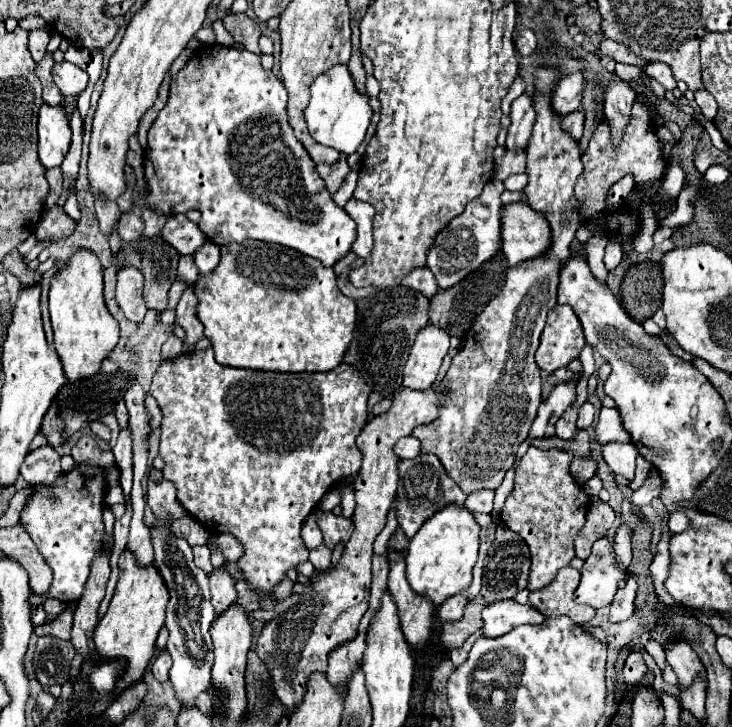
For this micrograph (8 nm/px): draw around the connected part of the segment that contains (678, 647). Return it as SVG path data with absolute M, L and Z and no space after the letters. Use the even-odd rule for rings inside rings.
M666 641L664 651L666 651L666 661L674 669L682 685L690 685L696 673L706 677L704 665L696 657L694 649L690 645L684 645L684 641Z

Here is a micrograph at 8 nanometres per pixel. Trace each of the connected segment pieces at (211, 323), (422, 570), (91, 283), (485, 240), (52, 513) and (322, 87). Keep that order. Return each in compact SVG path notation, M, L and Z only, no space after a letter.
M252 239L224 245L220 247L220 255L216 271L198 277L194 283L198 319L204 323L204 335L212 341L218 363L278 373L324 373L342 363L356 329L356 301L338 289L332 267L324 267L320 261L294 249Z
M446 505L440 513L428 517L428 521L418 529L410 541L406 555L406 577L410 587L432 599L434 605L444 603L448 597L466 589L472 581L472 567L478 559L480 547L480 525L474 513L460 505Z
M78 247L66 265L50 281L50 317L54 329L54 347L70 381L98 373L102 359L114 349L120 337L116 319L104 305L104 279L100 259L84 247Z
M500 179L489 181L479 197L474 199L460 217L454 217L432 241L428 249L426 267L434 273L438 285L448 289L462 281L468 273L478 269L486 259L490 259L500 247L500 209L502 201L500 195L504 191L504 183Z
M78 463L72 471L62 473L52 485L36 485L34 493L28 495L20 515L20 525L34 539L36 547L48 567L54 573L48 593L30 595L32 605L42 605L46 599L58 599L62 603L80 601L84 585L90 575L90 565L96 557L104 555L104 497L108 481L104 467L92 467Z
M334 65L328 69L328 73L320 73L310 85L310 103L304 109L304 117L308 123L310 135L336 151L342 151L346 155L354 153L358 145L362 143L366 129L372 119L372 107L368 103L368 95L360 93L354 85L354 79L348 71L348 65Z

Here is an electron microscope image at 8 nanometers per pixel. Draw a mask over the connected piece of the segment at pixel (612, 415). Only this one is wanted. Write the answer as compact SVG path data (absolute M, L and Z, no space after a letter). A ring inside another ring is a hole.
M610 407L610 409L600 411L596 433L598 433L600 443L608 443L608 441L630 443L630 435L626 433L626 427L622 425L622 417L620 417L618 407Z

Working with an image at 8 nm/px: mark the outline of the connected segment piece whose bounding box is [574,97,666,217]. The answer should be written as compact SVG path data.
M640 97L636 99L634 107L632 107L632 117L630 117L630 123L626 127L626 133L624 133L624 139L622 139L620 147L614 147L610 143L608 125L602 121L596 127L596 131L594 131L590 143L588 143L588 149L582 155L582 165L584 165L584 171L578 177L578 181L576 181L574 193L582 201L582 213L586 217L596 217L602 211L606 211L604 199L606 199L612 183L616 183L624 175L632 173L634 179L636 179L636 183L660 181L664 177L664 173L666 173L666 161L662 157L662 145L660 145L660 141L654 135L650 111L648 111L648 107L644 103L640 103Z

